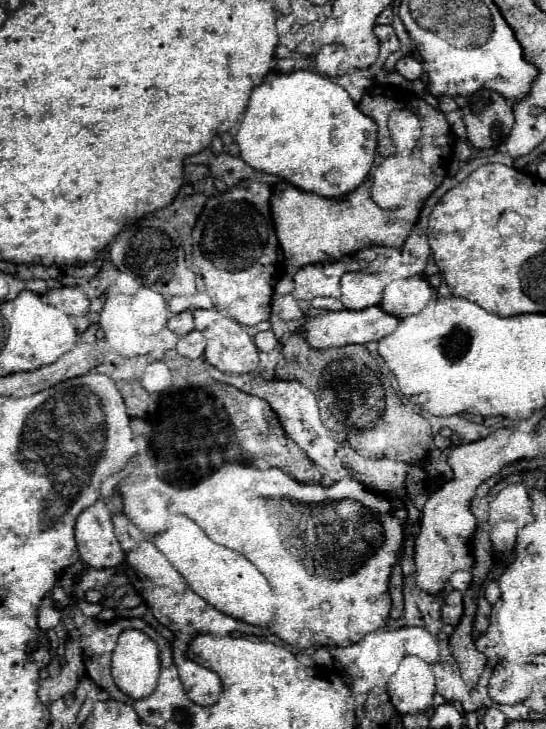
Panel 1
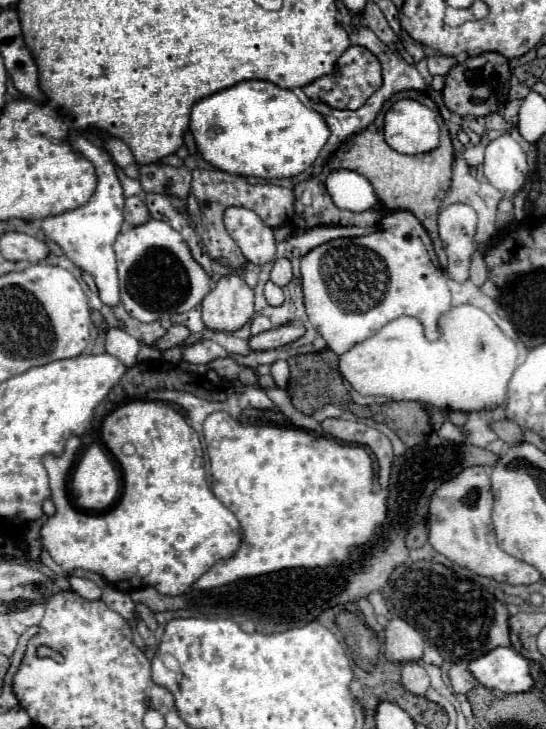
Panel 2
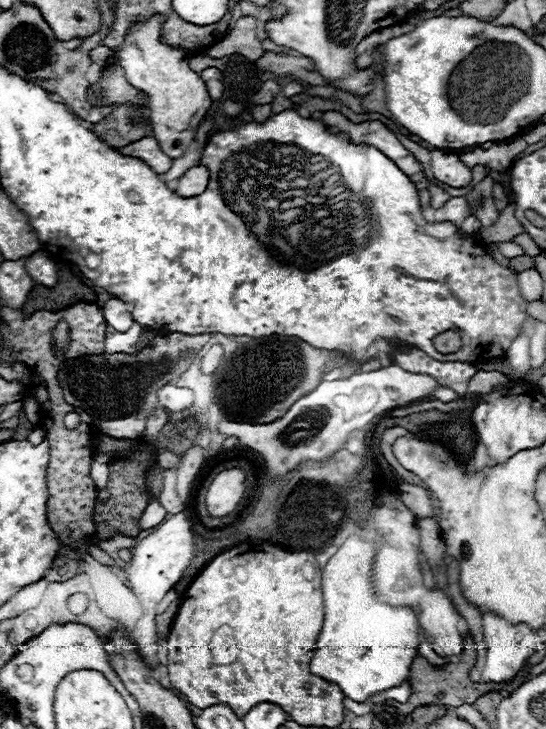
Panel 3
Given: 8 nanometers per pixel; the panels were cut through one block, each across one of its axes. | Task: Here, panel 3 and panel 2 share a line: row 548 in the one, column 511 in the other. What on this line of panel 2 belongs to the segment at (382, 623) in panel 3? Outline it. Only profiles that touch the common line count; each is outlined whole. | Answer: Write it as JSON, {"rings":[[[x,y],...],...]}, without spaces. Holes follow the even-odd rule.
{"rings":[[[462,304],[450,308],[446,314],[446,328],[442,328],[440,338],[430,342],[424,336],[424,326],[420,320],[402,316],[388,322],[372,338],[356,344],[348,354],[340,356],[340,374],[364,396],[386,396],[392,400],[420,400],[438,410],[446,412],[476,412],[476,410],[496,410],[504,404],[506,386],[518,366],[518,348],[512,338],[508,338],[494,320],[476,306]]]}

